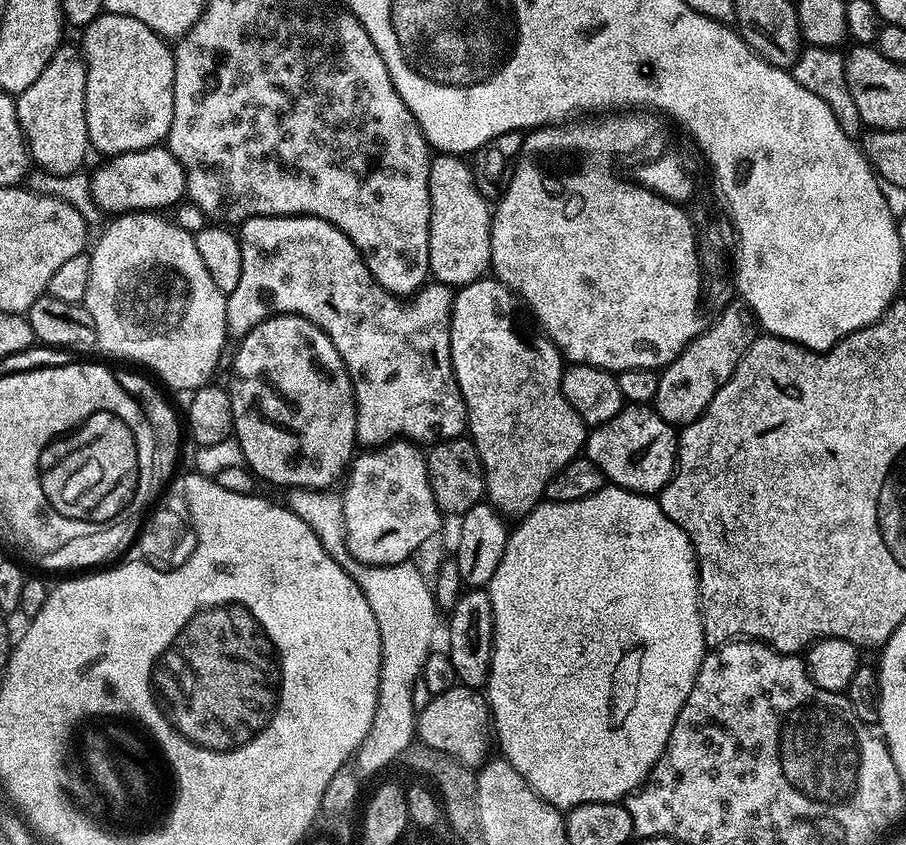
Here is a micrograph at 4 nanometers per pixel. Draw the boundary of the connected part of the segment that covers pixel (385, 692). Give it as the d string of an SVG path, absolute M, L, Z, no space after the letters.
M297 488L287 493L286 506L322 542L326 554L354 578L354 582L366 594L366 602L370 602L370 610L374 610L374 618L378 622L380 631L380 681L378 682L378 702L374 710L374 722L366 734L366 738L361 742L359 750L354 757L355 771L361 777L372 776L375 772L380 772L391 760L399 761L403 757L404 751L412 747L416 736L416 717L418 713L414 710L414 682L422 679L424 664L428 661L432 648L432 635L436 632L436 614L438 607L433 596L433 589L429 581L424 581L424 576L412 565L412 562L402 564L364 564L361 560L355 560L348 549L348 539L346 538L346 518L344 517L344 501L339 495L335 496L335 491L319 490L315 488Z

